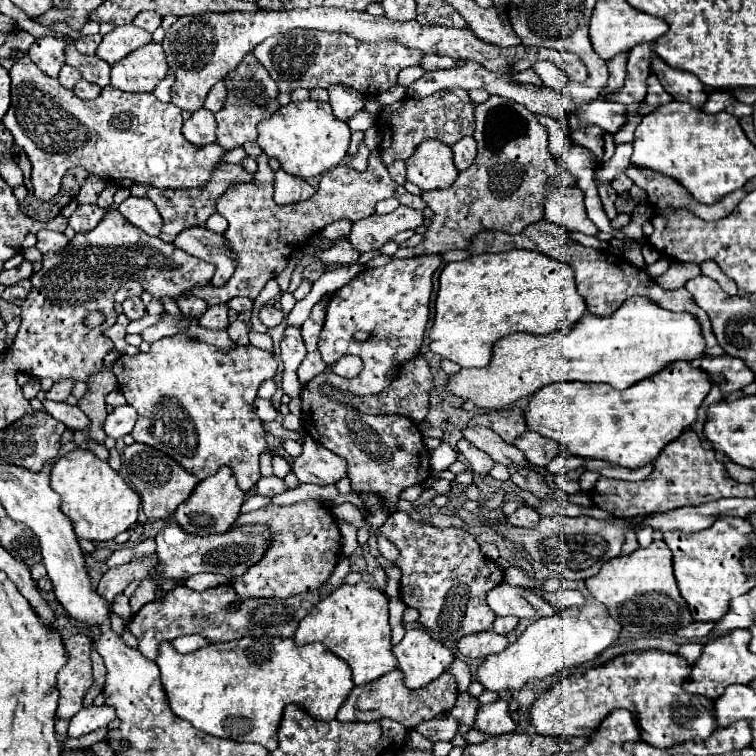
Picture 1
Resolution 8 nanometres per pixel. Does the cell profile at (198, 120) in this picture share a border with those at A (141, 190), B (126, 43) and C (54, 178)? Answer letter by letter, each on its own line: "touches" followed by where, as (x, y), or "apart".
A: apart
B: apart
C: touches (191, 142)

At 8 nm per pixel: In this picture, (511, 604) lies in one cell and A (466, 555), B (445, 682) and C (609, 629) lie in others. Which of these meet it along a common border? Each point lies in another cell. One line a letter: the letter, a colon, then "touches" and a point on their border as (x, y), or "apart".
A: touches (488, 603)
B: apart
C: touches (544, 616)

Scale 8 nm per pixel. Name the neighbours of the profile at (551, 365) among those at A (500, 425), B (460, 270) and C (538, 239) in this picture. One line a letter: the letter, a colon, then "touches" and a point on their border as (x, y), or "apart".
A: touches (500, 408)
B: touches (522, 333)
C: touches (662, 308)

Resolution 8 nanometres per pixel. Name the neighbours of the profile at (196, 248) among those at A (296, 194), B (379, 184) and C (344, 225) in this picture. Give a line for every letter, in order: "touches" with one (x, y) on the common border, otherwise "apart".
A: apart
B: touches (236, 267)
C: apart

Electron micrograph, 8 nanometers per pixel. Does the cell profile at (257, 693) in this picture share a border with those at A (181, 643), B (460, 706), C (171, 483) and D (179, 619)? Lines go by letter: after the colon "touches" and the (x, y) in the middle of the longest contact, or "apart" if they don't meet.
A: touches (187, 653)
B: apart
C: apart
D: touches (251, 636)

